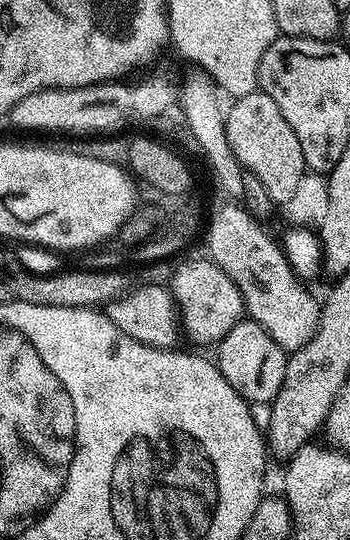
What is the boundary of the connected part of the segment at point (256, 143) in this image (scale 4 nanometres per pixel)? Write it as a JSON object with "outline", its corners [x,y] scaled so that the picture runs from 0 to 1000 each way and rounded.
{"outline":[[[697,172],[671,187],[680,189],[660,202],[654,196],[643,204],[654,276],[669,281],[671,300],[691,304],[717,330],[751,341],[786,381],[806,383],[843,359],[849,339],[880,319],[869,280],[857,280],[857,257],[846,257],[846,243],[823,235],[811,213],[800,213],[800,198],[789,198],[760,172]]]}

